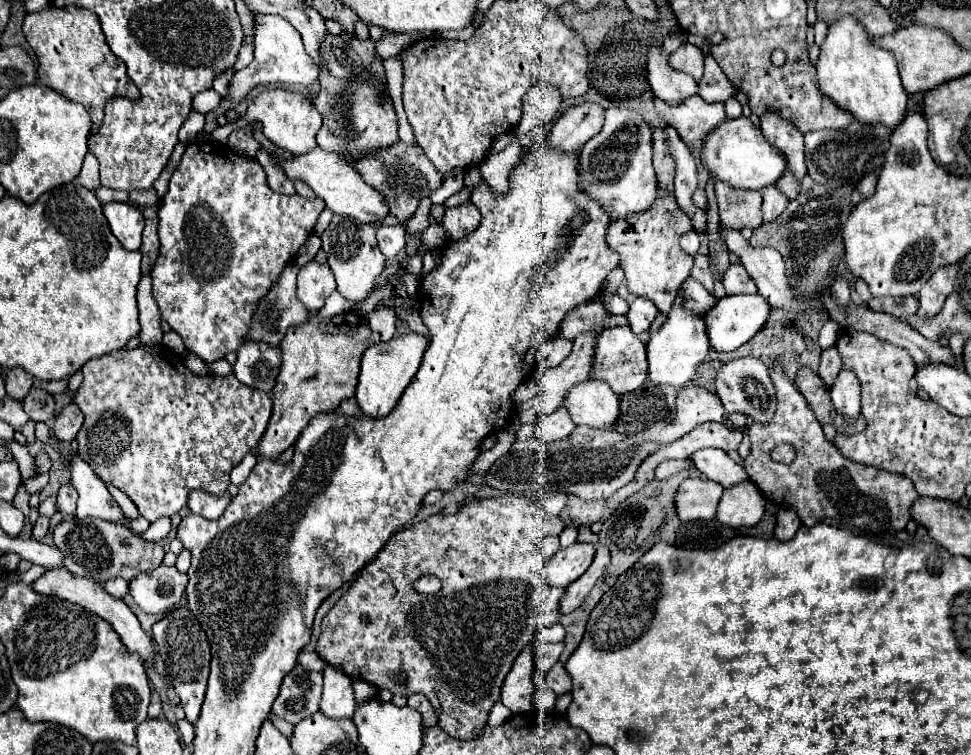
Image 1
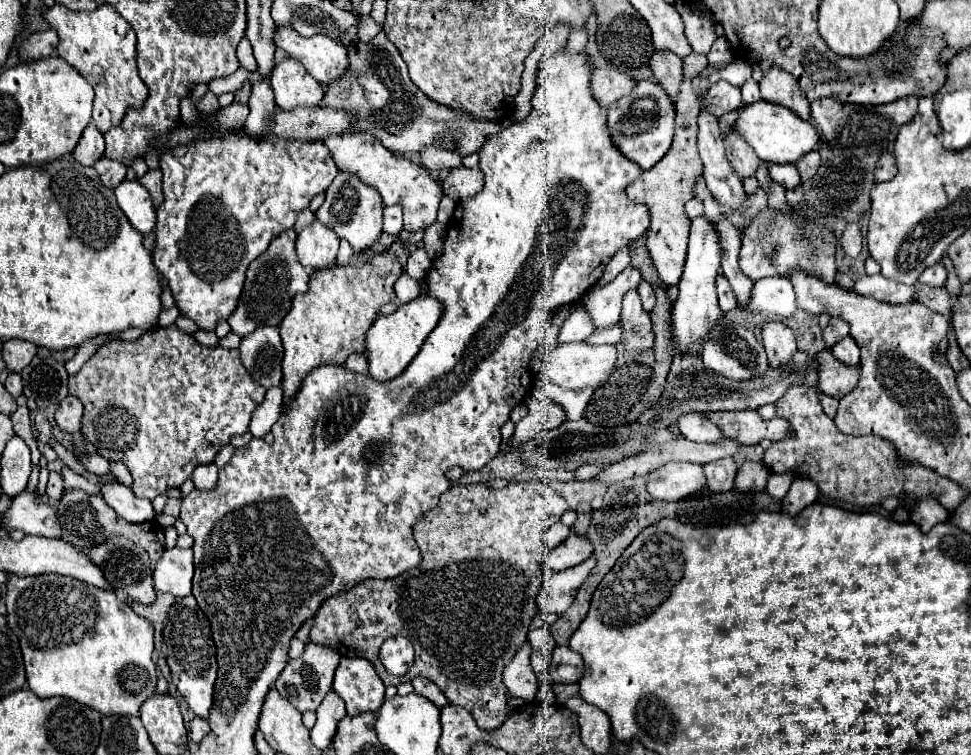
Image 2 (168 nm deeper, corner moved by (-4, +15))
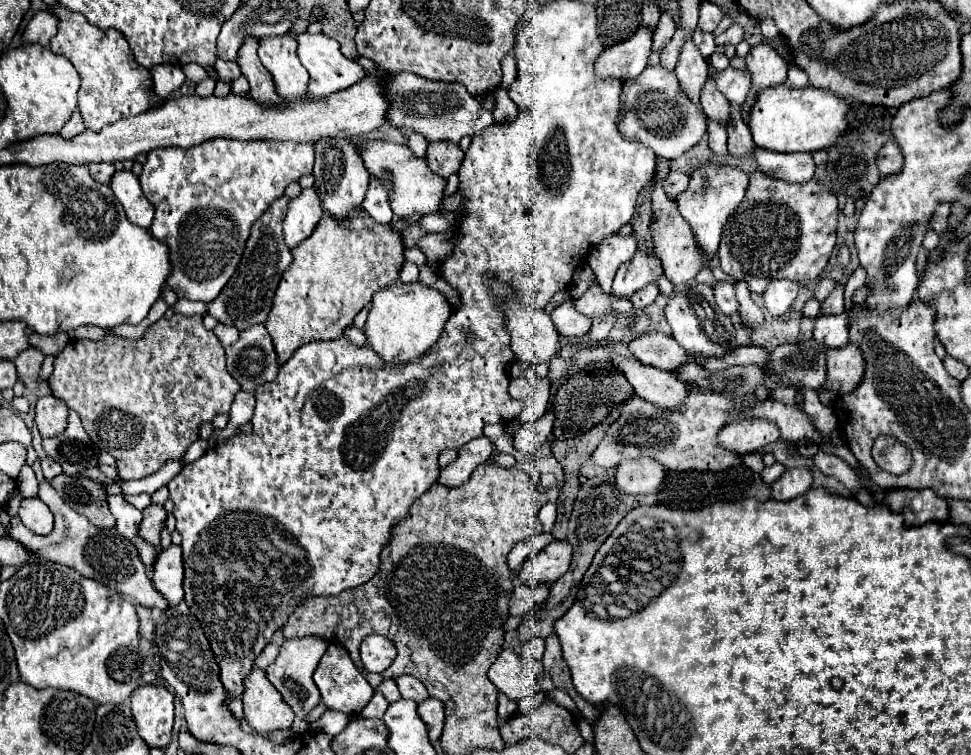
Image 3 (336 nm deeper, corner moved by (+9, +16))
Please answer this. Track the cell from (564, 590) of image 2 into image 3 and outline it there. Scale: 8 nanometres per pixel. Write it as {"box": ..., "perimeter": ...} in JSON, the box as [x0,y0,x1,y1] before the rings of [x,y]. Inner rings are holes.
{"box":[508,582,548,616],"perimeter":[[[518,582],[514,586],[514,594],[510,598],[508,612],[512,616],[526,616],[534,606],[544,604],[546,598],[548,598],[548,586],[532,588],[532,586],[526,586],[526,584],[520,584]]]}

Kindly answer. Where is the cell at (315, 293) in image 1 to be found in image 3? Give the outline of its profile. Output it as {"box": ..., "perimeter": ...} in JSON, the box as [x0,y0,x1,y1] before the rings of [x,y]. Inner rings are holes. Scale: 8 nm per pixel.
{"box":[284,188,322,248],"perimeter":[[[316,188],[300,190],[300,194],[290,200],[288,214],[284,218],[284,236],[288,248],[294,248],[302,240],[306,240],[314,232],[320,216],[322,206]]]}

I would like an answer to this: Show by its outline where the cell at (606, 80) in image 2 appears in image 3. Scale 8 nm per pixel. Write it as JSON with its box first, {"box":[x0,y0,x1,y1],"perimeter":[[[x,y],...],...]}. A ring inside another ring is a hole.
{"box":[596,26,654,80],"perimeter":[[[640,26],[630,38],[604,50],[596,60],[596,72],[600,72],[600,76],[616,76],[620,80],[636,78],[648,66],[652,36],[654,28]]]}

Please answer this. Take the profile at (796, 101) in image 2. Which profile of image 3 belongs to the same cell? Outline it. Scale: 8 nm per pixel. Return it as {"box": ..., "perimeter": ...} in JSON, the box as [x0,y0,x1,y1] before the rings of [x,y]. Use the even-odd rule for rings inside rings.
{"box":[746,44,788,90],"perimeter":[[[770,44],[752,46],[746,56],[746,66],[752,72],[754,90],[762,90],[772,84],[780,84],[788,76],[788,62]]]}

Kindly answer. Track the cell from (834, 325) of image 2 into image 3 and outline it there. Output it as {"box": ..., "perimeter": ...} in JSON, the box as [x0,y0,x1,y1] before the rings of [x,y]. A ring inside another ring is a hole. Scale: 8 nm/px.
{"box":[822,282,844,314],"perimeter":[[[840,282],[836,286],[836,290],[822,302],[822,310],[824,312],[832,312],[832,314],[842,314],[844,312],[844,284]]]}

